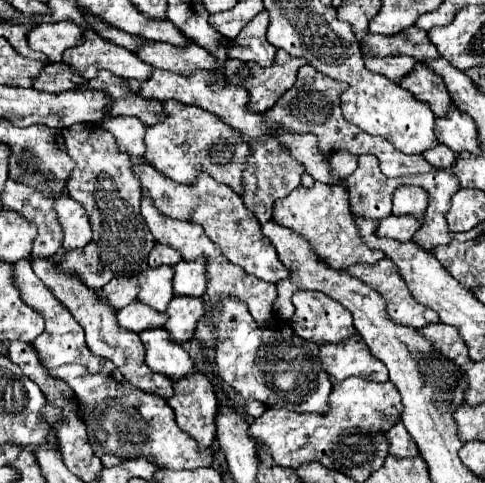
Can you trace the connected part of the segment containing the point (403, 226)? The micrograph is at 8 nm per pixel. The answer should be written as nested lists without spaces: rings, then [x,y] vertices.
[[[388,216],[382,218],[376,226],[376,234],[382,238],[392,238],[398,242],[406,242],[412,240],[414,232],[420,228],[416,218],[410,216]]]

